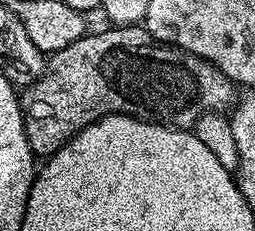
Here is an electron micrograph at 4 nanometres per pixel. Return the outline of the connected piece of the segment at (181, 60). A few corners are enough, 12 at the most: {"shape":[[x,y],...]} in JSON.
{"shape":[[140,25],[85,33],[19,92],[33,156],[108,115],[192,129],[237,102]]}

